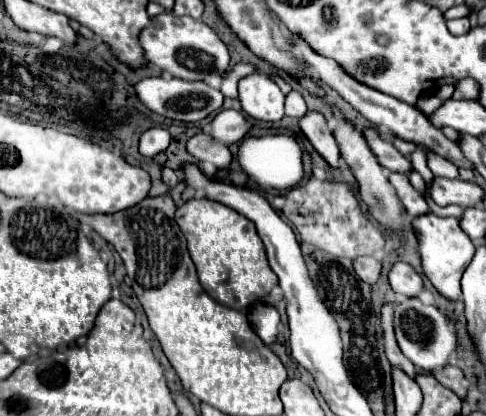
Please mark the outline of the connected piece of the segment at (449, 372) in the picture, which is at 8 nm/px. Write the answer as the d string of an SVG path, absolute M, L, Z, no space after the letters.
M450 365L450 367L446 367L444 371L442 371L442 369L434 371L432 375L434 375L434 377L436 377L444 387L452 389L460 399L464 399L464 397L466 397L466 389L464 389L464 385L462 385L464 373L462 373L462 369L460 369L460 367Z

